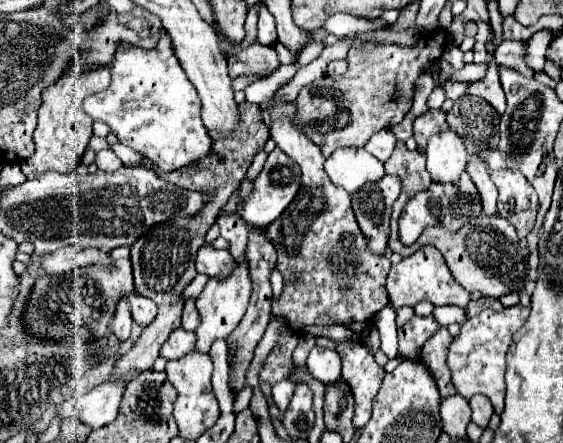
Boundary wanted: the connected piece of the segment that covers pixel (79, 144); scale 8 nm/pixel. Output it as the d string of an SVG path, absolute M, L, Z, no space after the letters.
M99 68L99 70L81 74L79 80L67 74L63 76L63 80L59 78L53 86L49 86L43 92L43 104L39 108L39 122L37 122L37 130L33 132L35 152L27 158L25 164L21 164L21 170L27 178L33 178L47 170L65 174L65 172L73 172L79 166L85 146L91 138L91 124L93 124L93 120L83 110L83 100L99 90L105 90L109 82L111 82L109 68Z

